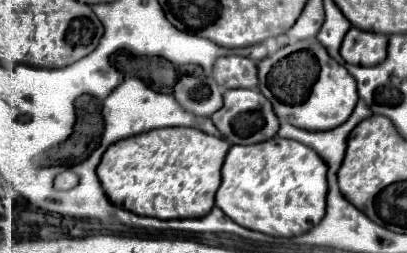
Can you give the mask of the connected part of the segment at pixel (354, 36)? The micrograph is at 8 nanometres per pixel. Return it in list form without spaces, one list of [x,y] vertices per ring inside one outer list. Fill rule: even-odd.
[[[351,28],[345,34],[345,40],[341,44],[341,56],[349,64],[375,66],[375,64],[383,62],[387,56],[387,42],[389,42],[389,38],[385,34]]]

